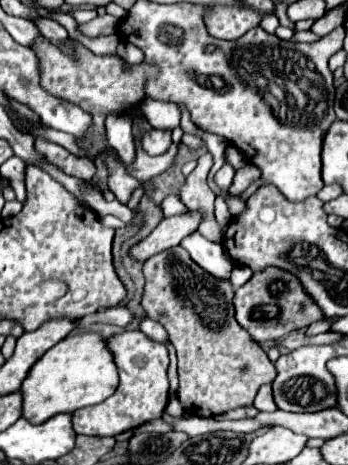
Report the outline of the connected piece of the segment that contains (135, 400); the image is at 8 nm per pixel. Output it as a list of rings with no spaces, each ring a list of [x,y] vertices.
[[[122,331],[106,339],[114,363],[120,371],[120,385],[112,397],[106,401],[84,407],[72,413],[72,425],[76,433],[96,435],[96,437],[114,437],[118,433],[136,429],[152,419],[160,419],[168,403],[168,351],[164,343],[152,341],[142,331]]]

